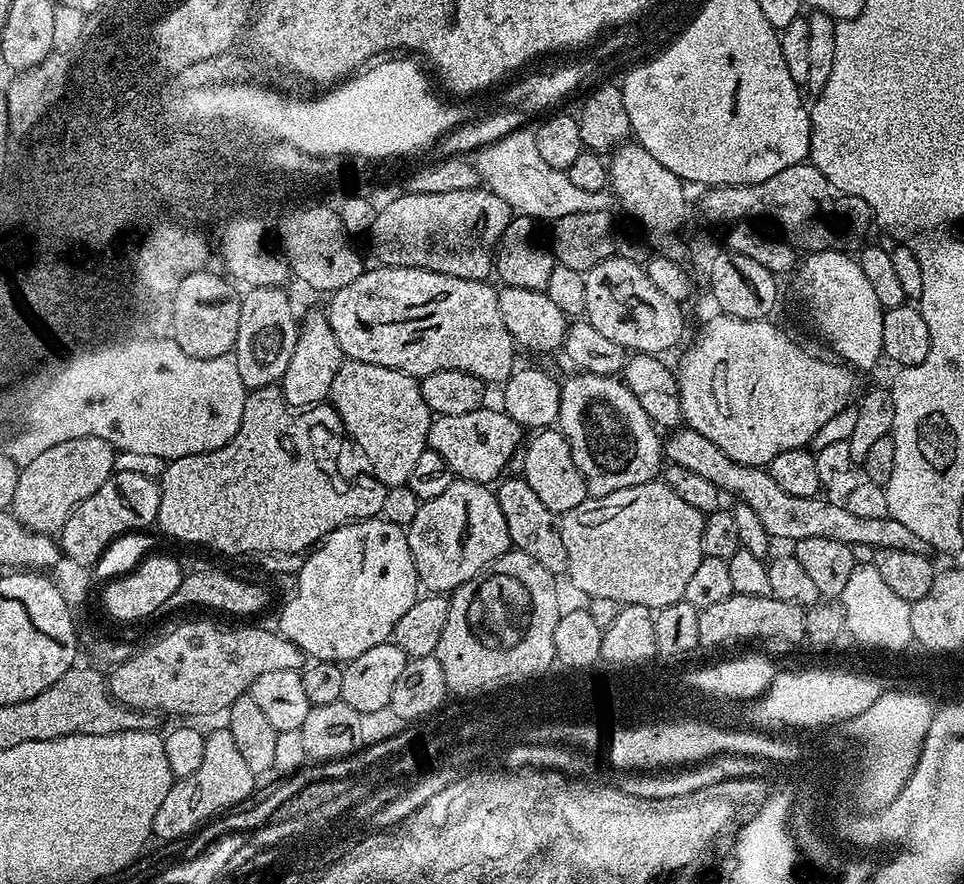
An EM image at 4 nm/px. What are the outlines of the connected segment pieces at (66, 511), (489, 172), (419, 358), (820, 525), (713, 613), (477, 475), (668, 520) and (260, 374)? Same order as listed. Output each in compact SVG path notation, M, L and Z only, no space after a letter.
M93 436L70 442L58 442L50 450L42 450L34 462L20 468L18 486L14 486L14 498L10 515L29 532L59 533L73 510L90 494L94 494L111 478L117 453L106 442Z
M525 126L492 144L484 145L475 153L474 163L476 172L480 175L480 184L489 192L498 194L502 202L511 206L513 213L529 221L554 222L558 218L566 218L566 214L594 212L605 207L604 192L582 190L570 182L567 171L546 166L542 154L538 154L536 133L531 127Z
M399 266L375 267L369 267L361 276L354 278L354 282L350 282L350 286L331 293L329 300L332 301L329 302L328 308L326 307L326 315L330 326L334 330L334 338L338 338L338 346L342 349L347 359L366 362L374 366L386 366L390 370L405 372L417 378L423 378L442 370L458 370L466 374L474 374L488 386L492 386L492 384L496 384L496 386L503 385L504 381L512 375L518 364L518 361L516 361L518 345L513 340L510 330L506 330L506 322L502 322L502 314L498 311L498 291L495 287L491 288L491 283L483 280L454 278L450 274L438 274L425 268L402 268Z
M681 426L669 431L662 440L662 456L668 464L677 464L686 470L697 472L702 478L714 482L714 486L720 488L721 493L728 492L739 503L750 506L754 514L766 526L769 537L773 541L789 540L795 542L802 538L831 538L833 542L849 544L853 550L869 548L875 550L910 550L919 556L928 556L930 549L914 530L902 526L893 516L882 518L861 518L853 514L843 502L836 504L832 500L820 500L819 495L799 496L798 494L786 494L778 482L774 482L767 467L751 468L749 464L739 464L730 459L710 438L702 438L698 430L687 426Z
M733 595L726 602L706 606L698 611L698 638L700 648L724 648L743 640L785 640L788 644L803 641L808 635L808 622L803 607L775 600L771 596L752 597Z
M481 406L466 414L446 414L433 419L428 431L428 448L442 454L453 477L491 485L505 475L504 467L511 462L512 455L521 451L526 429L499 407L488 407Z
M660 478L638 486L630 486L626 490L614 490L614 494L606 494L599 499L589 498L574 510L563 513L560 520L560 533L562 534L562 542L566 545L566 558L568 559L567 579L572 579L573 586L578 591L585 592L585 597L588 598L614 598L621 606L637 604L653 610L670 606L674 602L684 599L686 585L693 576L694 569L698 567L698 562L705 556L703 548L705 517L705 513L694 510L694 506L689 506L687 502L682 502L682 498L678 498L678 494L674 494L674 490L670 490L670 486Z
M283 287L248 288L240 300L234 355L245 389L279 385L280 379L286 374L286 366L290 366L298 320L292 317L292 304L284 291Z

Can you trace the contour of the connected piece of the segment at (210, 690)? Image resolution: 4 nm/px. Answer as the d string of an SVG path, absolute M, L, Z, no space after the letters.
M196 620L193 624L180 624L173 632L165 634L161 640L153 642L149 648L144 648L140 653L129 655L128 659L121 660L115 665L112 673L107 673L106 688L113 700L120 704L125 704L127 708L137 709L145 714L161 714L169 712L172 716L212 716L215 712L223 713L240 696L245 695L251 689L254 678L258 674L270 674L273 670L297 670L305 663L306 657L294 642L290 642L285 636L281 636L279 631L268 628L223 628L220 624L211 624L208 620Z

